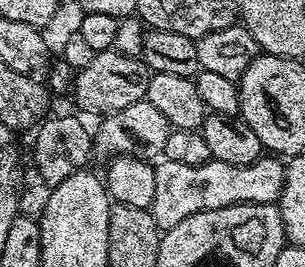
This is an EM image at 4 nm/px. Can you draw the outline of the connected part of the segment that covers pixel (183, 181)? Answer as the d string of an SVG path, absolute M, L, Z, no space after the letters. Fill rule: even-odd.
M262 157L250 165L226 165L217 159L202 165L182 165L179 161L161 158L154 166L154 201L150 208L152 216L161 232L166 232L174 229L178 221L194 217L194 213L222 209L226 205L279 204L284 188L284 168L285 164L276 157Z

